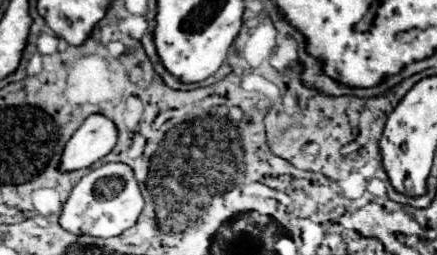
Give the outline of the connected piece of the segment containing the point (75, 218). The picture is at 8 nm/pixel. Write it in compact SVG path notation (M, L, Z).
M108 162L90 170L70 192L60 216L60 226L72 234L90 236L120 236L124 230L132 228L144 208L144 198L140 194L134 170L124 162Z

